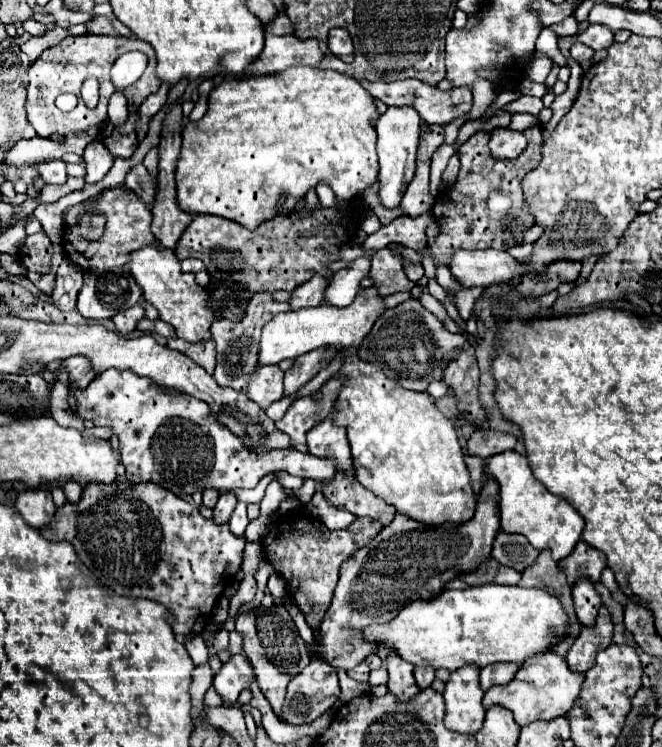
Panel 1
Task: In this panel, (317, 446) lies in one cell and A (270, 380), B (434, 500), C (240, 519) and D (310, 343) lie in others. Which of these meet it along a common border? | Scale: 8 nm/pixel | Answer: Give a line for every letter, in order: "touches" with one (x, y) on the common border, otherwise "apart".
A: apart
B: touches (347, 440)
C: apart
D: apart

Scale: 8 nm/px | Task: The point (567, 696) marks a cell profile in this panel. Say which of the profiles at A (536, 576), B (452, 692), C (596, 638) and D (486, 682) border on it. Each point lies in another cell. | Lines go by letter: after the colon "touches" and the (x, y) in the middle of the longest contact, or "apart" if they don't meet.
A: touches (557, 654)
B: touches (482, 702)
C: touches (571, 669)
D: touches (506, 682)

